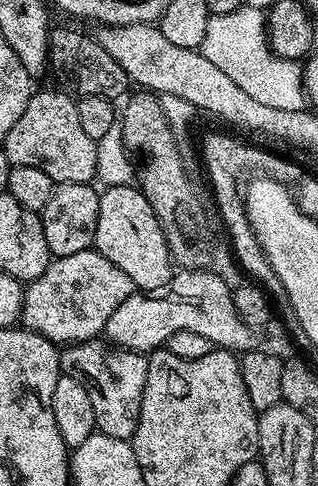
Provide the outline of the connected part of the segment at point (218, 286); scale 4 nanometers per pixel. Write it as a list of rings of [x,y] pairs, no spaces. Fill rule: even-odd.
[[[178,269],[171,274],[170,282],[160,285],[160,289],[131,290],[116,313],[108,317],[104,335],[113,346],[149,353],[165,345],[172,333],[181,331],[200,333],[200,337],[208,337],[211,345],[224,351],[241,353],[256,347],[255,328],[238,316],[231,284],[226,284],[214,269]]]

